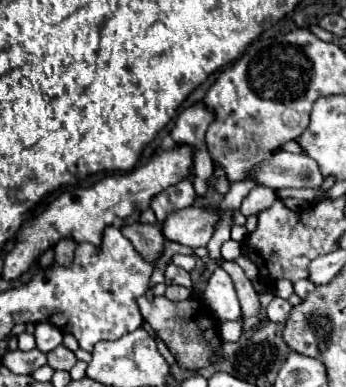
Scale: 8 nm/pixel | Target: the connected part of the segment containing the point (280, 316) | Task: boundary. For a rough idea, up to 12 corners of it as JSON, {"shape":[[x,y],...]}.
{"shape":[[275,296],[267,306],[271,322],[283,324],[291,306]]}

